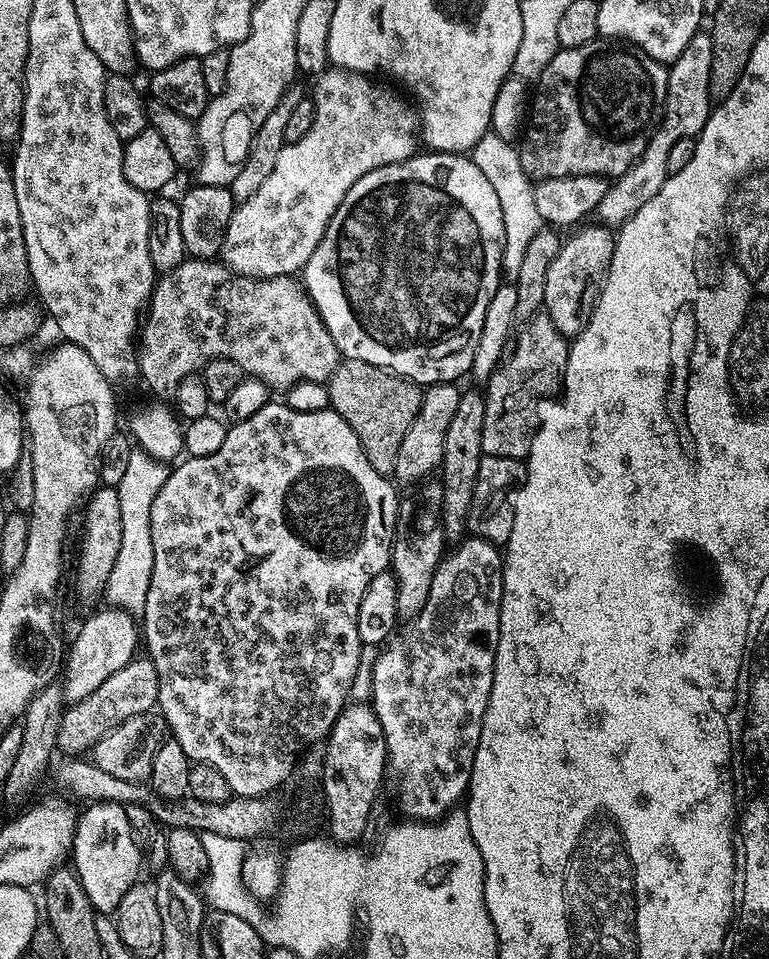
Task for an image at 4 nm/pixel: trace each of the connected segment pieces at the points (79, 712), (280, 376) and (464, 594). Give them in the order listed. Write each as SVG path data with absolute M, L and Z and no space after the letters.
M134 658L122 670L114 670L94 694L86 694L86 698L69 703L64 709L62 726L58 734L58 748L65 757L76 758L87 753L114 726L126 722L126 718L134 718L134 714L146 714L157 707L158 670L154 670L154 662L147 658Z
M185 258L177 268L157 279L146 305L146 315L139 325L136 344L138 376L148 383L153 397L172 398L182 378L197 375L209 362L218 358L230 358L230 362L243 364L249 377L263 380L272 390L287 390L305 380L323 385L342 359L334 338L330 338L330 332L316 313L299 279L275 276L252 280L248 276L237 276L216 260Z
M474 535L461 539L456 549L449 551L440 561L438 570L434 570L434 582L430 582L430 598L426 598L426 606L414 617L405 619L396 631L388 637L379 649L376 661L372 664L372 700L370 706L376 712L378 722L382 726L382 734L386 740L388 751L387 775L390 777L390 788L396 795L396 804L400 807L401 817L412 822L435 822L448 815L457 807L456 804L465 799L468 783L472 777L474 754L478 750L478 738L482 734L482 718L486 714L488 699L492 693L494 682L494 658L498 646L498 630L500 629L500 603L504 593L504 558L501 549L488 540Z

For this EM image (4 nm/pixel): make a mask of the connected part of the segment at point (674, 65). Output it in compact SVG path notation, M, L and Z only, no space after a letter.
M701 30L694 34L694 38L690 38L686 50L682 50L682 54L678 54L678 58L672 61L668 68L668 93L664 104L664 118L660 121L659 128L638 159L621 176L615 177L609 183L606 198L602 198L602 202L596 207L595 215L605 225L619 226L625 220L629 220L639 208L646 206L646 202L650 202L650 198L654 198L654 194L658 194L658 190L662 190L662 186L668 180L670 149L674 142L695 138L706 126L708 115L712 113L714 107L714 97L710 90L713 58L712 37L707 31Z

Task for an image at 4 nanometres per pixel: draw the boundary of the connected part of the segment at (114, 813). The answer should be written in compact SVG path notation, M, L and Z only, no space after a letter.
M92 802L85 808L88 809L81 811L76 821L74 868L82 874L84 889L97 913L112 914L122 901L122 896L141 879L140 847L136 845L136 835L130 830L123 804Z

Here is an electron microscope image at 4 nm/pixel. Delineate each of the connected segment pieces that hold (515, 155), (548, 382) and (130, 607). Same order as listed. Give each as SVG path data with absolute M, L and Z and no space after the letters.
M495 134L482 137L472 147L470 159L474 162L474 166L478 166L478 170L482 170L485 178L490 178L490 186L494 186L494 194L498 194L498 203L502 205L502 226L504 227L502 272L509 281L514 282L518 278L522 258L526 255L526 246L542 227L538 206L534 206L528 171L522 166L517 145Z
M537 314L521 328L510 351L486 381L486 419L482 421L482 450L486 456L524 460L538 427L540 399L551 392L559 393L564 383L570 344L558 326L547 314Z
M133 450L130 462L126 466L126 475L118 485L122 502L122 547L114 561L114 570L106 578L103 599L111 607L120 608L133 614L143 613L146 606L146 590L150 590L150 574L154 570L154 542L150 542L150 509L154 507L154 498L158 490L166 486L169 467L154 460L144 451Z

